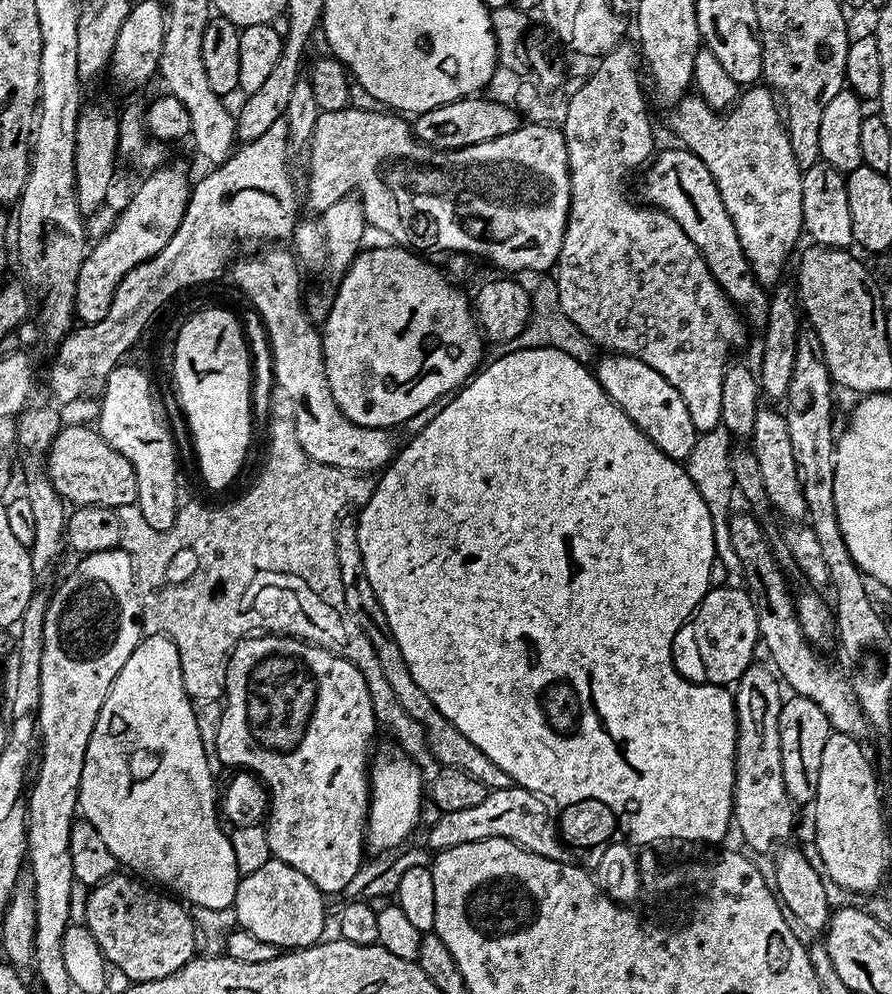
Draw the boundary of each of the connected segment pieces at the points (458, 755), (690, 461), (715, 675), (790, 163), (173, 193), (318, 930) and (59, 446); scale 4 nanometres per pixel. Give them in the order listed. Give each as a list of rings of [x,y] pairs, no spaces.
[[[344,518],[337,524],[336,549],[338,550],[338,570],[342,574],[342,594],[346,594],[346,606],[350,610],[354,622],[358,622],[362,634],[366,634],[366,638],[370,638],[370,646],[374,646],[374,654],[378,654],[378,662],[382,662],[382,670],[386,674],[386,679],[390,681],[396,701],[402,706],[402,710],[406,710],[406,714],[410,714],[410,718],[414,718],[414,722],[418,722],[422,726],[428,748],[434,754],[436,761],[446,768],[466,770],[466,774],[478,778],[478,782],[482,782],[484,787],[489,790],[513,787],[510,774],[506,774],[506,770],[502,770],[502,766],[498,766],[498,762],[490,762],[490,758],[486,758],[486,754],[482,754],[482,750],[478,750],[478,746],[474,746],[474,742],[470,742],[470,738],[466,738],[466,734],[462,734],[462,730],[458,730],[458,726],[450,723],[446,714],[442,714],[438,710],[438,706],[434,706],[434,702],[430,702],[430,698],[424,693],[422,686],[418,686],[418,682],[414,682],[414,678],[402,658],[402,650],[392,636],[390,622],[386,622],[386,614],[378,602],[378,594],[374,594],[374,586],[370,586],[370,578],[366,578],[366,570],[358,550],[355,519]]]
[[[720,423],[708,432],[701,433],[694,444],[694,448],[684,461],[687,476],[694,482],[695,488],[699,491],[707,504],[710,512],[712,525],[714,526],[714,544],[716,559],[720,566],[724,566],[725,572],[730,576],[741,575],[738,554],[734,553],[729,534],[729,518],[732,513],[732,492],[734,496],[735,484],[733,482],[733,471],[730,469],[729,454],[732,449],[732,435],[726,430],[726,426]]]
[[[709,587],[707,594],[696,607],[690,620],[692,640],[696,643],[696,652],[700,655],[700,664],[704,667],[703,679],[717,686],[732,686],[742,678],[742,674],[754,662],[752,656],[758,652],[760,631],[756,603],[743,587]]]
[[[760,87],[741,91],[736,103],[725,112],[711,108],[699,94],[685,94],[671,105],[668,124],[681,140],[677,141],[693,152],[714,178],[722,206],[734,222],[738,242],[742,242],[757,280],[764,286],[776,286],[781,283],[780,275],[796,239],[802,236],[804,178],[790,146],[781,105],[767,87]]]
[[[160,168],[157,172],[150,173],[137,186],[136,193],[128,200],[128,205],[121,210],[120,216],[118,212],[113,219],[112,227],[95,241],[96,245],[93,248],[91,245],[90,251],[85,255],[80,267],[76,283],[76,316],[79,319],[82,318],[81,321],[84,324],[96,324],[102,318],[106,318],[118,282],[122,282],[122,278],[126,278],[126,274],[130,274],[130,270],[134,270],[134,266],[138,266],[144,260],[149,260],[151,256],[158,254],[158,250],[162,250],[162,246],[166,246],[166,242],[170,242],[170,238],[182,222],[189,195],[190,180],[188,184],[188,176],[180,168]]]
[[[273,858],[266,862],[266,866],[262,866],[262,870],[254,870],[254,874],[243,877],[237,883],[234,913],[236,912],[236,920],[240,923],[237,925],[243,931],[254,934],[254,938],[262,942],[273,944],[277,950],[309,948],[325,935],[323,899],[325,900],[325,897],[320,889],[314,886],[314,882],[310,882],[310,878],[306,878],[306,874],[294,870],[294,866],[286,862]]]
[[[83,424],[63,425],[46,456],[46,471],[63,499],[80,507],[106,505],[119,510],[137,500],[137,476],[133,464],[100,436],[99,431]]]

